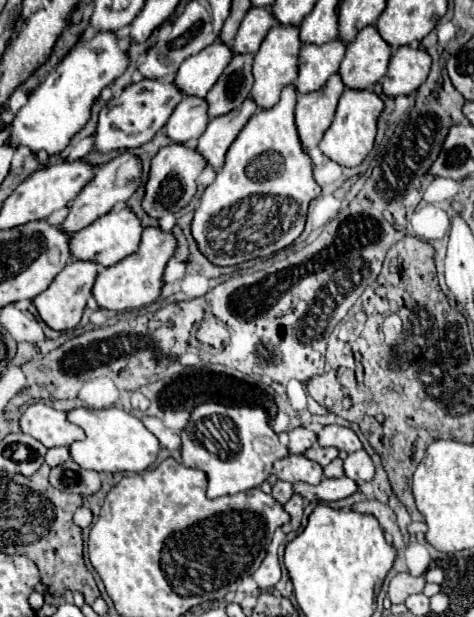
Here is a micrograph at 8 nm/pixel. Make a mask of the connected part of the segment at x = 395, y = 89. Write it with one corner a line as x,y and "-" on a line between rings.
414,46
396,48
394,56
390,58
388,72
382,80
384,94
400,96
400,94
416,92
428,78
430,64
432,58
422,48
414,48

